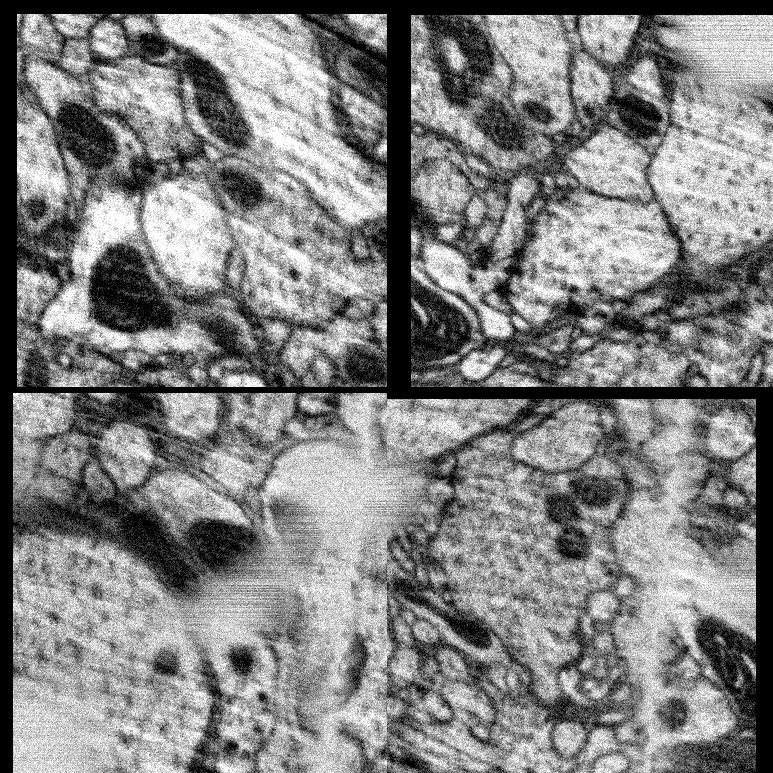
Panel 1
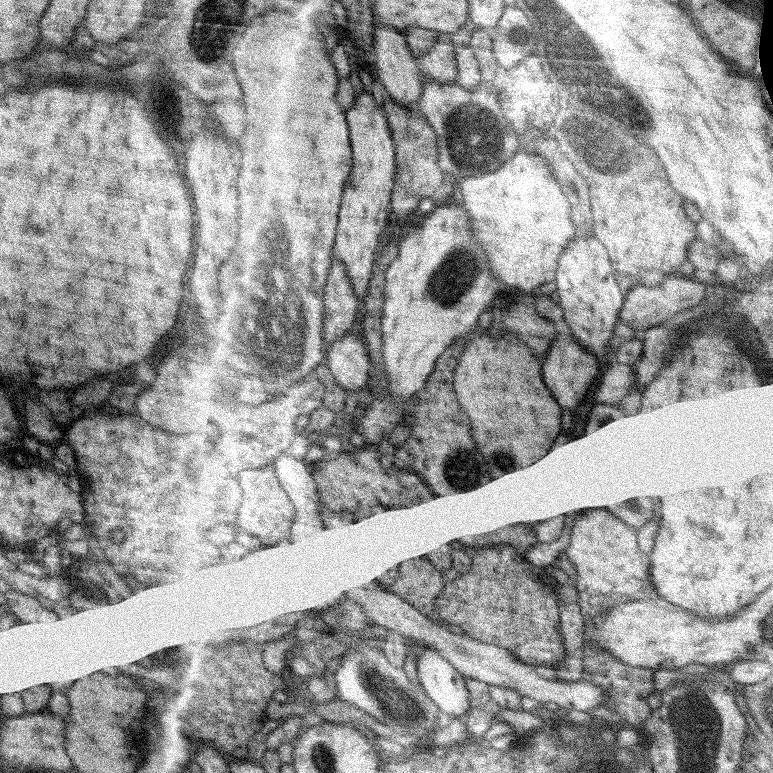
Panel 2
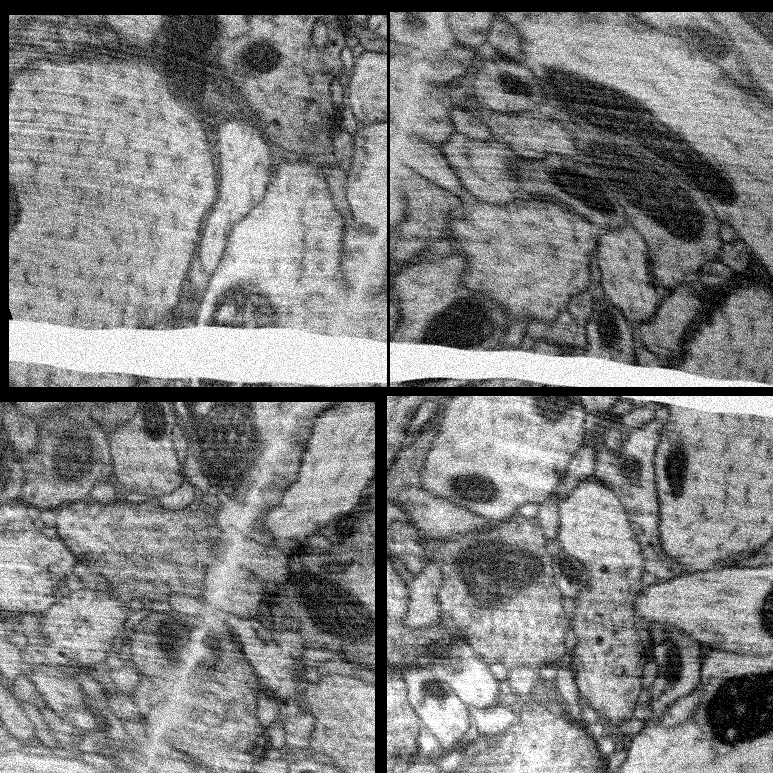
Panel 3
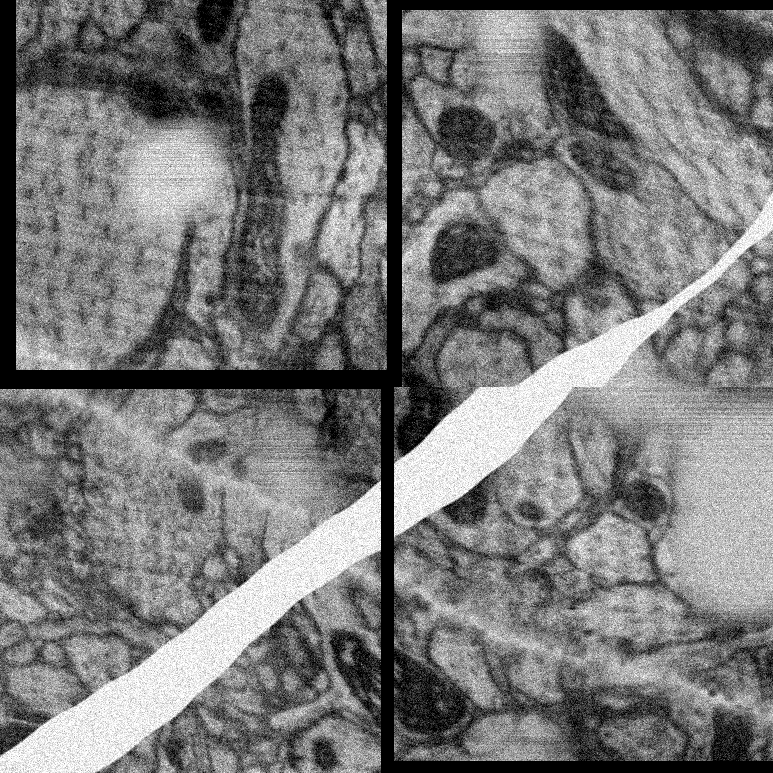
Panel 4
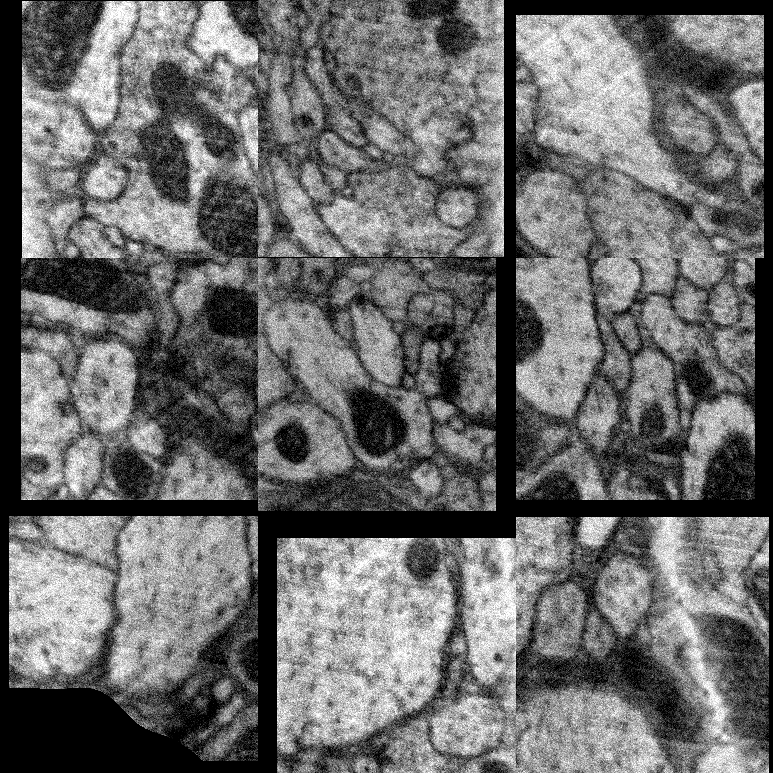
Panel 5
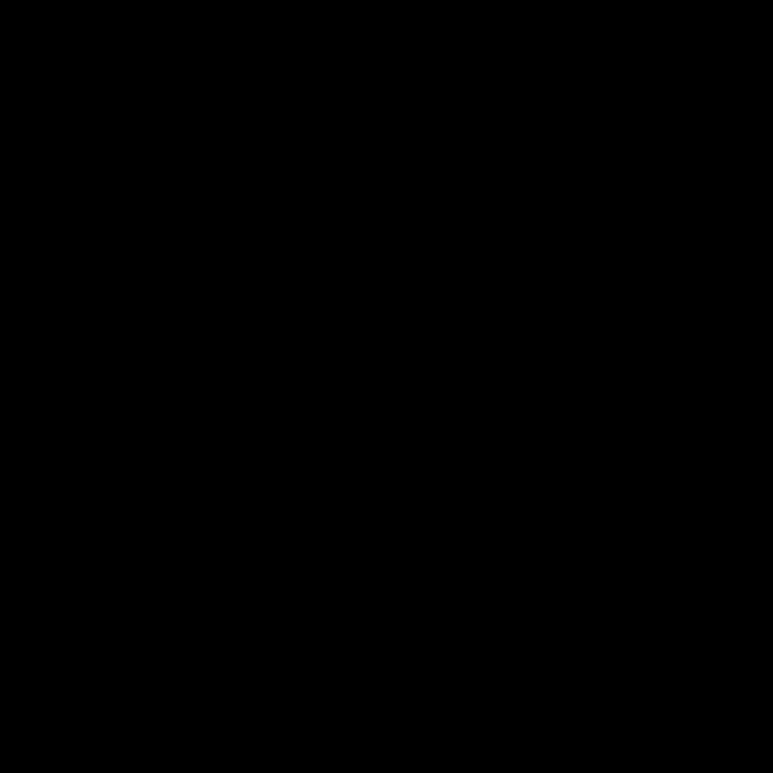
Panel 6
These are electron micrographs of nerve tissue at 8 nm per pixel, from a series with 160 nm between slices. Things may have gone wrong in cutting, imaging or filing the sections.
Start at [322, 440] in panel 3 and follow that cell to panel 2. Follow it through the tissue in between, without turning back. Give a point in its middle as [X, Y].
[438, 287]

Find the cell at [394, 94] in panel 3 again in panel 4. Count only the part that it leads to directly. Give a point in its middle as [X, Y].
[447, 14]

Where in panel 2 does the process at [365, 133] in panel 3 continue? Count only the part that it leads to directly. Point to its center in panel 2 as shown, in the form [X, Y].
[366, 206]

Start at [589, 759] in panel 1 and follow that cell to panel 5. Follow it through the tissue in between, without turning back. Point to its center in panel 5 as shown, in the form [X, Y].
[390, 220]

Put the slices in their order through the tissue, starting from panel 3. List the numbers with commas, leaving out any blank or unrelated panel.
3, 2, 4, 1, 5

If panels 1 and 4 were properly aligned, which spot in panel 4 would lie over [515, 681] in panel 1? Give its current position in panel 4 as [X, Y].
[141, 644]

